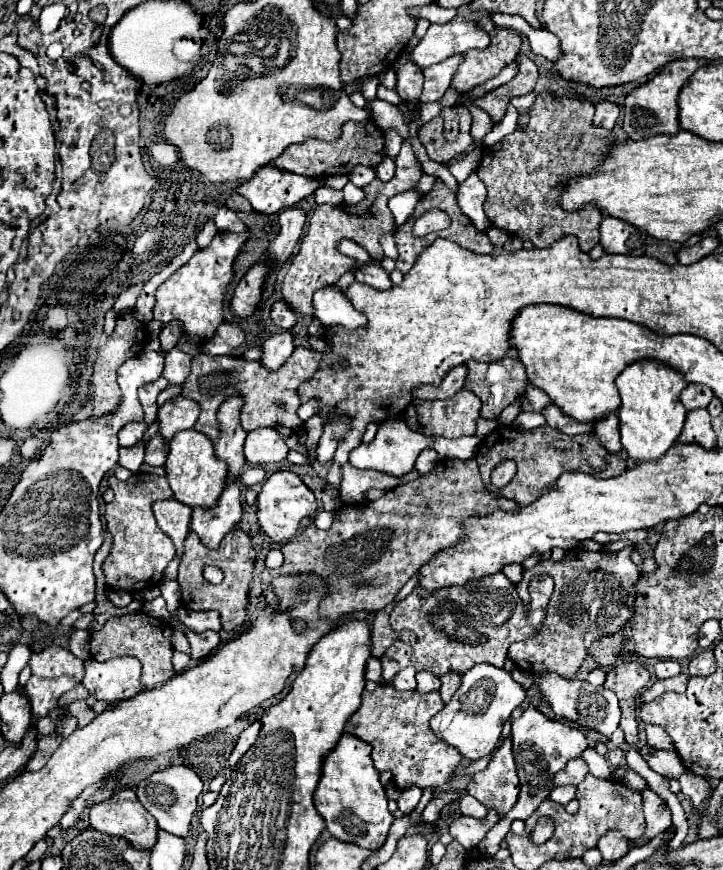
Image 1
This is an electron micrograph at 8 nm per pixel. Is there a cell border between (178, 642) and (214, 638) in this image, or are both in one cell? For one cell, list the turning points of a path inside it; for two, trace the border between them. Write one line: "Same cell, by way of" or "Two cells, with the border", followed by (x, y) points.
Two cells, with the border (176, 628), (182, 629), (187, 634), (191, 646), (191, 650), (189, 651), (189, 653)

